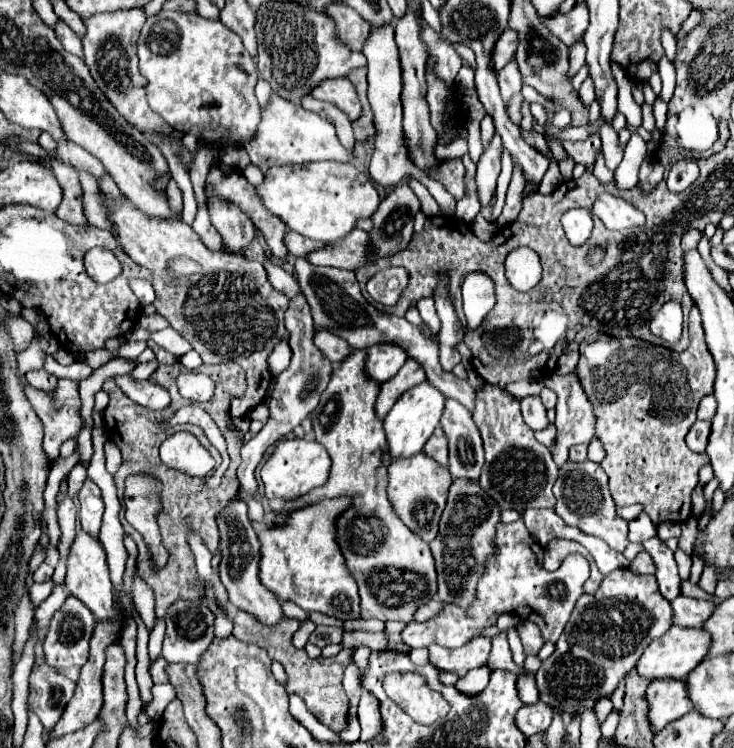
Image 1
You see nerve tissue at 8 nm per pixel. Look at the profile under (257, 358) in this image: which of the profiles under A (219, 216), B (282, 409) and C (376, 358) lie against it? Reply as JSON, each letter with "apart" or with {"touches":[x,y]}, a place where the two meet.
{"A":{"touches":[232,252]},"B":{"touches":[285,311]},"C":"apart"}

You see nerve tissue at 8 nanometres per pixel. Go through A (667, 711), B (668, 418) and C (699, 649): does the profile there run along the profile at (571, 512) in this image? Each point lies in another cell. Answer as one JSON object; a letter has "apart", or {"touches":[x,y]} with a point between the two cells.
{"A":"apart","B":{"touches":[608,484]},"C":"apart"}

